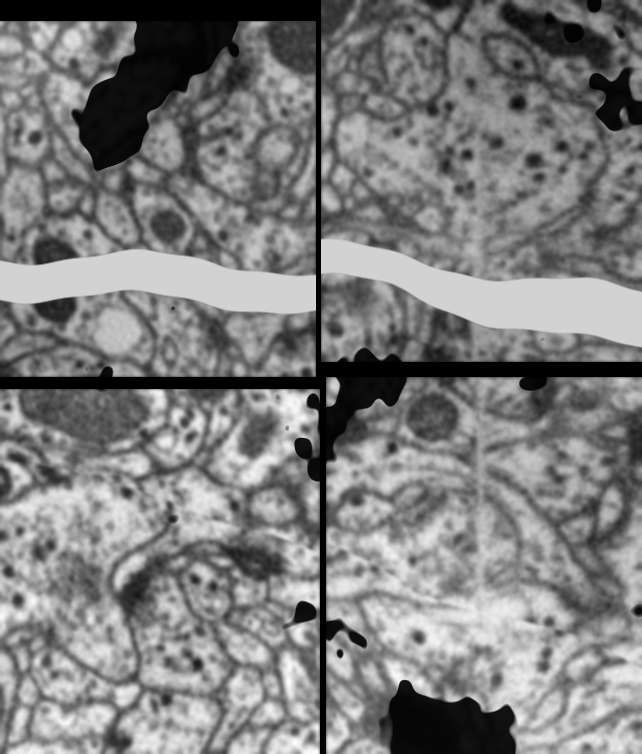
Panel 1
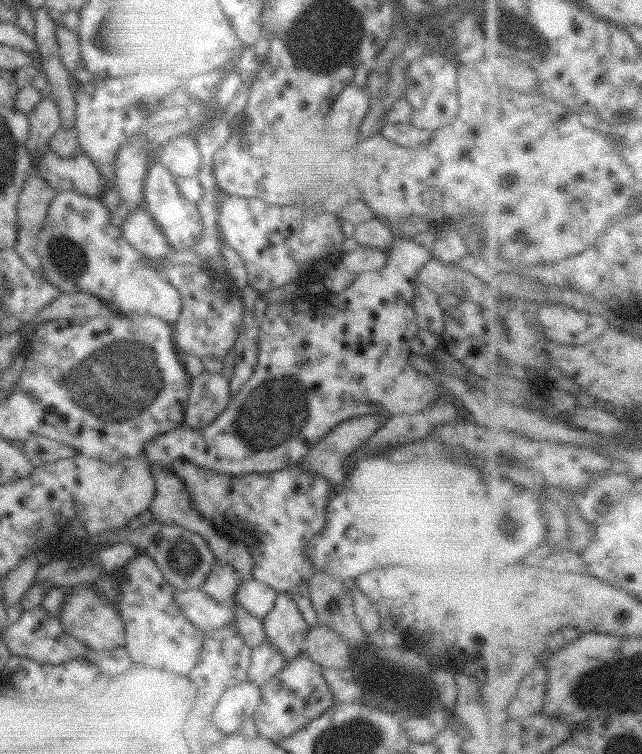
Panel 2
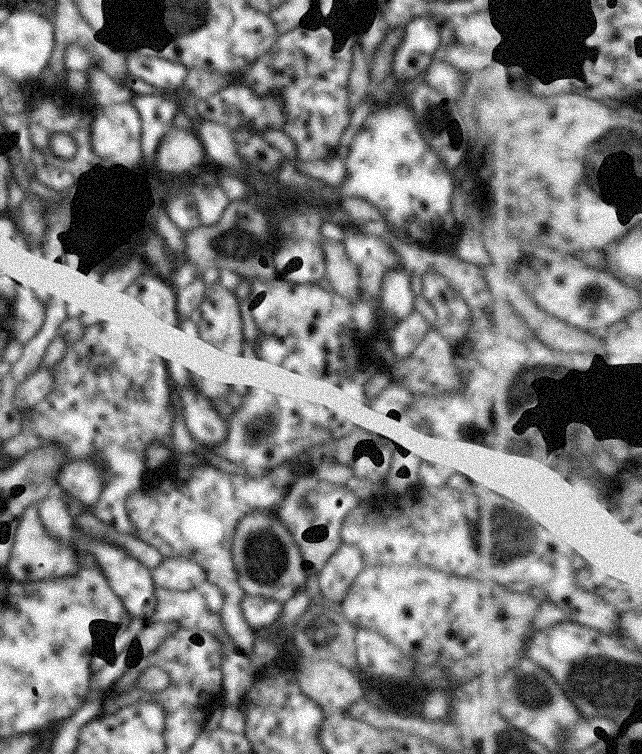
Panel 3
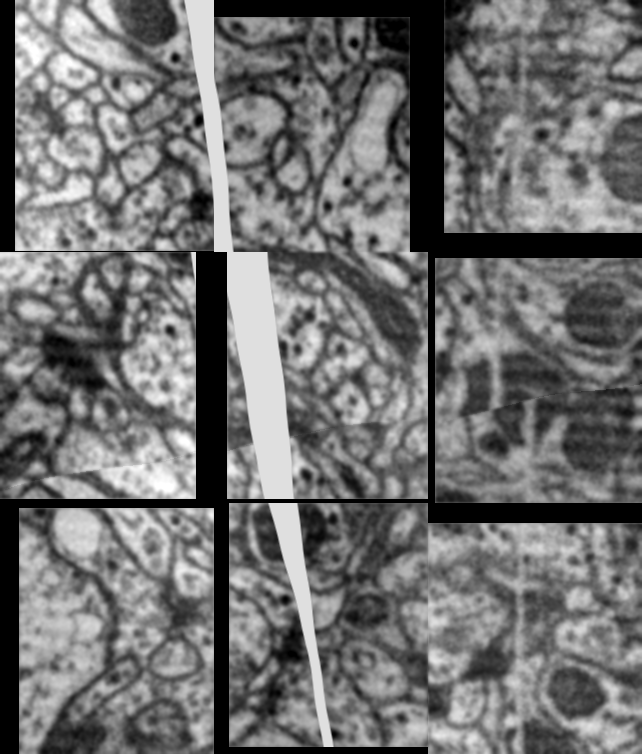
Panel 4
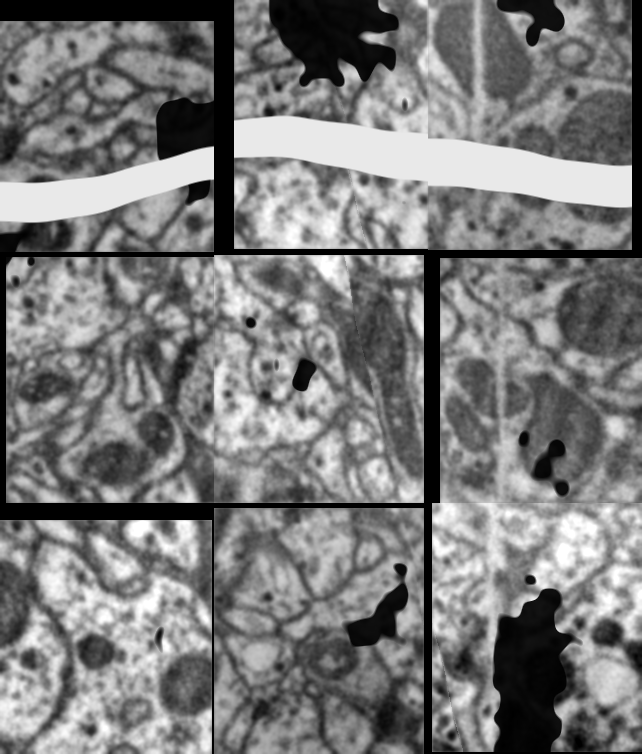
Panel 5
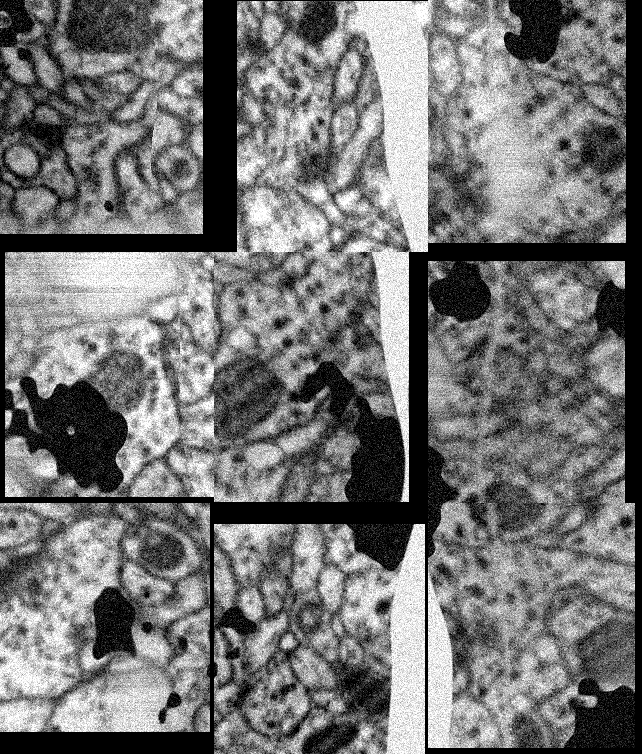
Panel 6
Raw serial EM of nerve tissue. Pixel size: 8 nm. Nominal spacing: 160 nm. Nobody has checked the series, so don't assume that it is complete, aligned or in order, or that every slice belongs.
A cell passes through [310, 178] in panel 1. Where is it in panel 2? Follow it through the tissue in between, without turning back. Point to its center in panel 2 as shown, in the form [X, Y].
[342, 124]

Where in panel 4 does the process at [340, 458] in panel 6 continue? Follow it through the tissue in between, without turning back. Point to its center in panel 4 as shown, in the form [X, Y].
[423, 440]

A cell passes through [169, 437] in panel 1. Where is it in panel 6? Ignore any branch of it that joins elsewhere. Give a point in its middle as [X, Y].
[196, 372]

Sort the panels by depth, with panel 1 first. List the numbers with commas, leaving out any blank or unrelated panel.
1, 2, 6, 3, 4, 5

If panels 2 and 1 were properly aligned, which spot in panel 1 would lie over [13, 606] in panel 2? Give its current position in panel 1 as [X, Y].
[25, 636]

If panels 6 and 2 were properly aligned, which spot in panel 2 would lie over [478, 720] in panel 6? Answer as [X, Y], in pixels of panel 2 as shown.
[457, 746]

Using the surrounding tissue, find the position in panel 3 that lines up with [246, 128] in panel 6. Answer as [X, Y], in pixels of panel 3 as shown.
[245, 131]

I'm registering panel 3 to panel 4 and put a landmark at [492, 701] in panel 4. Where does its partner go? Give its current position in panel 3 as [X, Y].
[462, 697]

